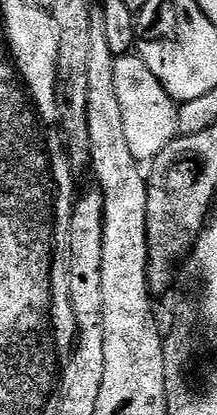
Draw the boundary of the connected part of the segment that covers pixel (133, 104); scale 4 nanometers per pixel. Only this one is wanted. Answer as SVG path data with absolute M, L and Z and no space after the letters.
M137 54L116 59L115 85L117 102L121 102L121 118L125 122L125 139L129 141L129 150L133 150L136 161L150 162L157 154L161 154L161 150L165 150L165 146L169 146L169 142L179 132L177 102Z

